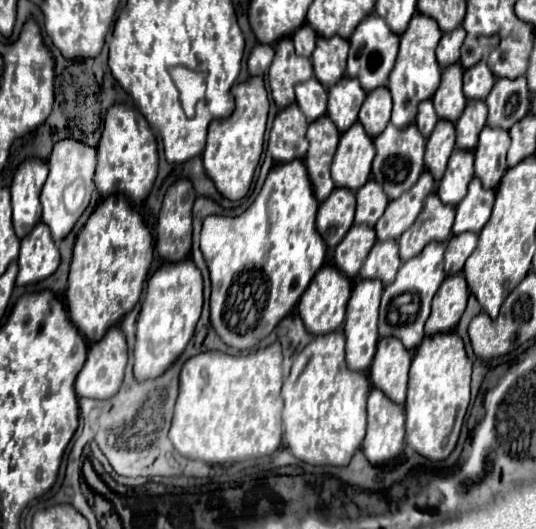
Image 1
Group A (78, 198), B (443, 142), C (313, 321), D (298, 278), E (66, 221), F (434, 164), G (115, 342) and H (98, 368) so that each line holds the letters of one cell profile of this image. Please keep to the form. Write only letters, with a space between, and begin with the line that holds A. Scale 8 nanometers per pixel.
A E
B F
C
D
G H

